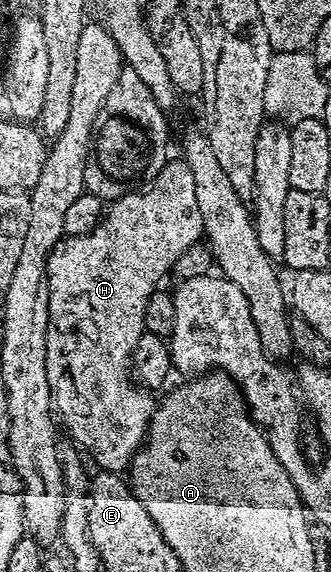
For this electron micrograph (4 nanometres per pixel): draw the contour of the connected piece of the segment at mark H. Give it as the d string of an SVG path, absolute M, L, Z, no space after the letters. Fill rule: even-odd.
M171 158L150 186L132 190L110 201L95 229L80 236L64 235L49 254L45 374L49 378L51 403L58 419L67 423L72 438L76 440L72 441L88 457L91 455L95 459L96 469L126 473L131 460L147 438L147 428L151 425L157 400L133 379L131 356L145 331L143 319L149 298L162 285L159 283L163 275L167 276L172 271L177 258L189 246L200 243L202 236L203 215L201 210L197 210L197 186L193 182L193 170L189 170L186 160Z

